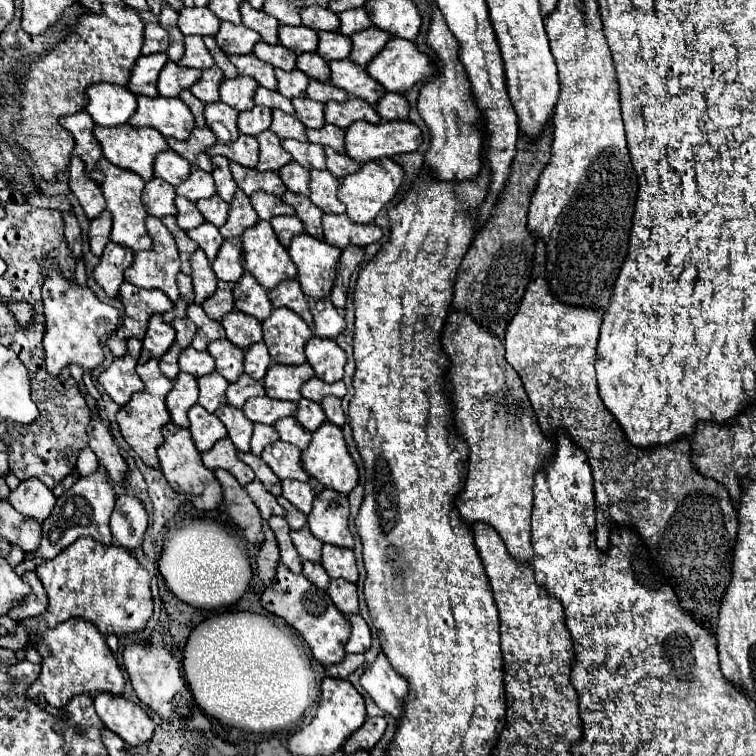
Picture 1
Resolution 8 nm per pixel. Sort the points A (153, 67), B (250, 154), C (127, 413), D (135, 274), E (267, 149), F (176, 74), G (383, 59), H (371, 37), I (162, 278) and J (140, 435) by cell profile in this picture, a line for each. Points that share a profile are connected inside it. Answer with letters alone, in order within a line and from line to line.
A
B
C J
D I
E
F
G
H

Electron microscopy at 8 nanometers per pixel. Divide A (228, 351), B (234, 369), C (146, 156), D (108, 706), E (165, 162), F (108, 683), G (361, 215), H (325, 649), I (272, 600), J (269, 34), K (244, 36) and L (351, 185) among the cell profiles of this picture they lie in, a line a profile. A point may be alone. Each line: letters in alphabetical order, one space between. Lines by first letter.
A B
C
D
E
F
G L
H I
J
K

